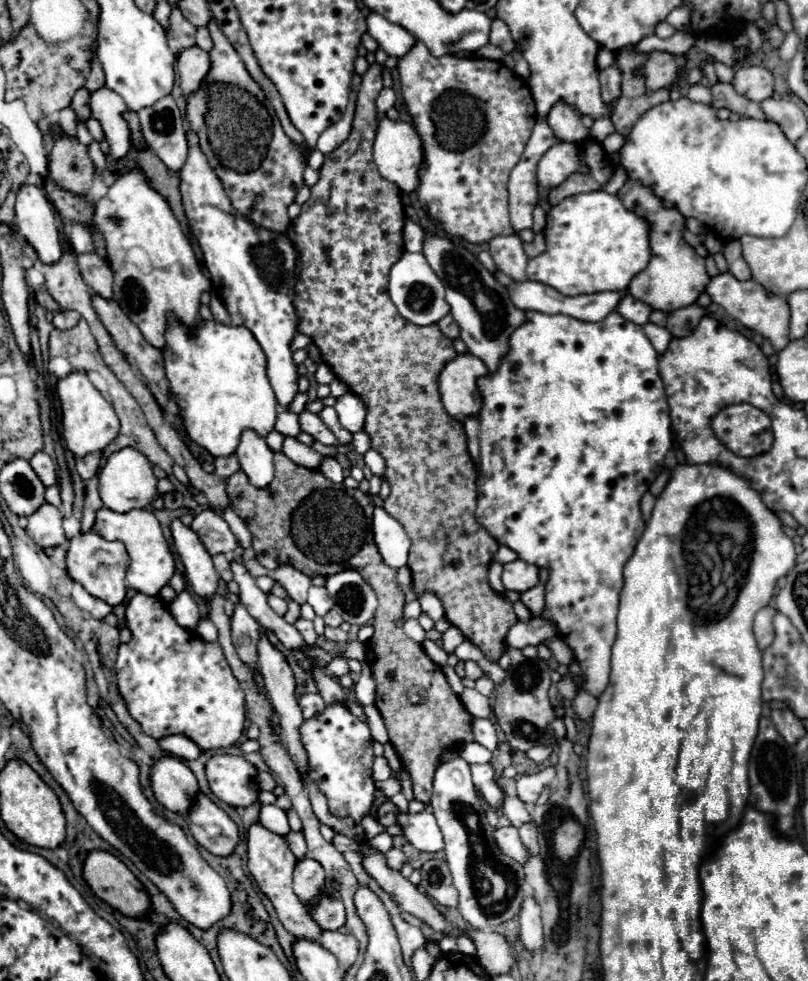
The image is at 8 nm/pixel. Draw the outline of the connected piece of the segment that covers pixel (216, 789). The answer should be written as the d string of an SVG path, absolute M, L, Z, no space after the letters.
M215 754L207 760L207 780L211 792L229 806L249 806L257 800L257 780L255 766L241 756Z

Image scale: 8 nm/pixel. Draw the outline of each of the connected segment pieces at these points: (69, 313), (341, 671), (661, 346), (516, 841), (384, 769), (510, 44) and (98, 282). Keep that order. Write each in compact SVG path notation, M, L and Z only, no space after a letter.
M61 310L61 312L57 312L55 314L55 318L53 318L53 326L55 328L59 328L59 330L69 330L69 328L73 328L77 322L79 322L79 312L75 312L75 310Z
M341 656L333 658L331 662L327 662L325 666L319 666L319 668L323 668L323 672L327 672L327 676L331 676L331 678L341 678L341 676L349 674L349 666L347 666L347 660L343 660Z
M647 322L647 324L643 326L643 332L647 332L647 338L649 338L651 344L655 346L655 350L657 350L659 354L663 354L665 348L667 348L667 344L669 344L669 340L671 340L671 334L669 334L665 328L661 328L661 326L653 326L651 322Z
M503 826L503 828L495 828L495 844L499 844L499 850L517 860L517 862L525 862L527 860L527 850L519 838L519 832L515 826Z
M375 756L373 758L373 778L375 780L391 778L391 768L387 766L387 760L383 756Z
M495 18L493 26L491 26L491 44L499 46L505 54L511 54L511 50L515 48L515 42L511 40L507 24L503 24L503 20L499 20L499 18Z
M93 252L87 254L79 254L77 256L77 266L81 270L81 276L85 280L85 284L101 294L103 298L111 298L111 288L113 288L113 272L109 268L109 264L99 258Z

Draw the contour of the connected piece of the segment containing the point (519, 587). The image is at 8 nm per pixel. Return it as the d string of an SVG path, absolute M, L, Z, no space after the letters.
M513 560L503 566L503 586L505 590L515 590L515 592L525 592L537 584L537 568L523 562L523 560Z

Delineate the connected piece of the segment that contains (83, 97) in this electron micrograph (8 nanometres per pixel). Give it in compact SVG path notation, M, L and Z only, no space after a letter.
M79 88L79 92L75 92L75 96L73 96L71 106L73 106L73 110L75 110L75 114L79 118L87 120L87 116L91 114L91 110L89 110L89 90L87 88Z

